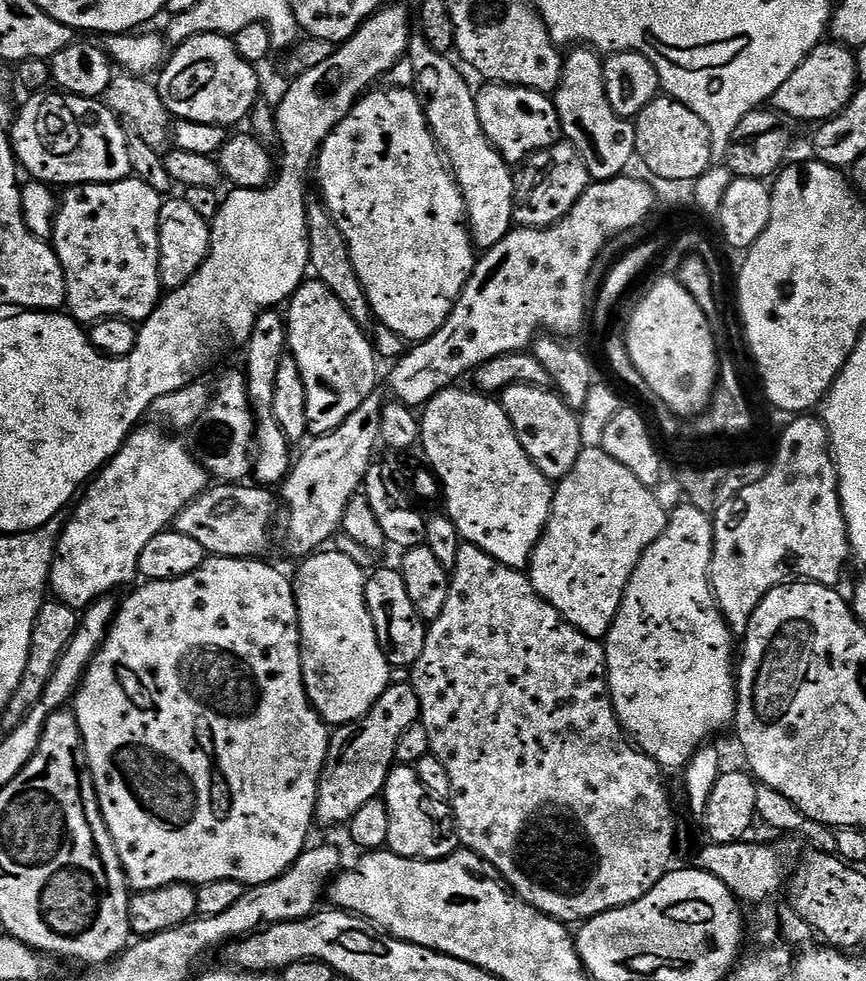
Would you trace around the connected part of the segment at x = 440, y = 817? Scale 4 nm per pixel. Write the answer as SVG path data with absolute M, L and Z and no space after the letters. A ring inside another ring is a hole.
M396 764L386 778L382 799L390 814L387 851L411 860L441 860L461 847L451 807L422 786L422 778L418 778L415 767Z

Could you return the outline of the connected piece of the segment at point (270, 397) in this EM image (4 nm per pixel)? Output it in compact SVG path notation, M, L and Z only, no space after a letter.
M280 310L263 312L254 322L254 330L250 330L250 338L246 345L248 351L248 401L252 403L252 411L256 418L258 439L254 445L254 480L260 486L280 486L288 476L294 463L293 445L282 434L282 426L272 413L274 406L274 378L278 374L278 365L282 358L289 355L288 351L288 321L285 313Z

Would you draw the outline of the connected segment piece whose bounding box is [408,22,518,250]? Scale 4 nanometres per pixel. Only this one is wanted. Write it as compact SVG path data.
M419 22L413 23L409 29L408 56L412 69L417 72L414 91L420 97L424 117L428 119L428 129L444 153L464 199L472 243L480 250L498 246L498 242L502 242L502 238L512 231L512 215L518 212L513 169L490 142L490 138L486 138L482 122L478 122L476 98L473 89L468 89L467 78L448 61L449 57L445 53L436 52L434 46L426 42Z

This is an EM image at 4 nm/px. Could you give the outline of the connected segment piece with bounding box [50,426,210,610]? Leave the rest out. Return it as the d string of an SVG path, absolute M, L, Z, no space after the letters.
M137 427L125 440L124 445L119 448L112 459L92 477L90 483L83 489L82 495L79 497L78 503L71 509L72 517L67 517L64 532L60 536L60 541L56 547L56 555L52 557L52 574L50 577L50 592L55 599L62 601L66 606L83 610L88 608L99 600L102 596L115 593L115 588L120 588L123 584L131 585L132 579L137 579L140 567L138 566L138 558L142 554L142 549L150 543L150 538L154 538L154 534L165 531L175 521L176 515L180 513L187 504L194 502L202 493L210 487L210 473L195 455L188 453L188 448L180 440L175 440L163 427L160 428L144 428Z

